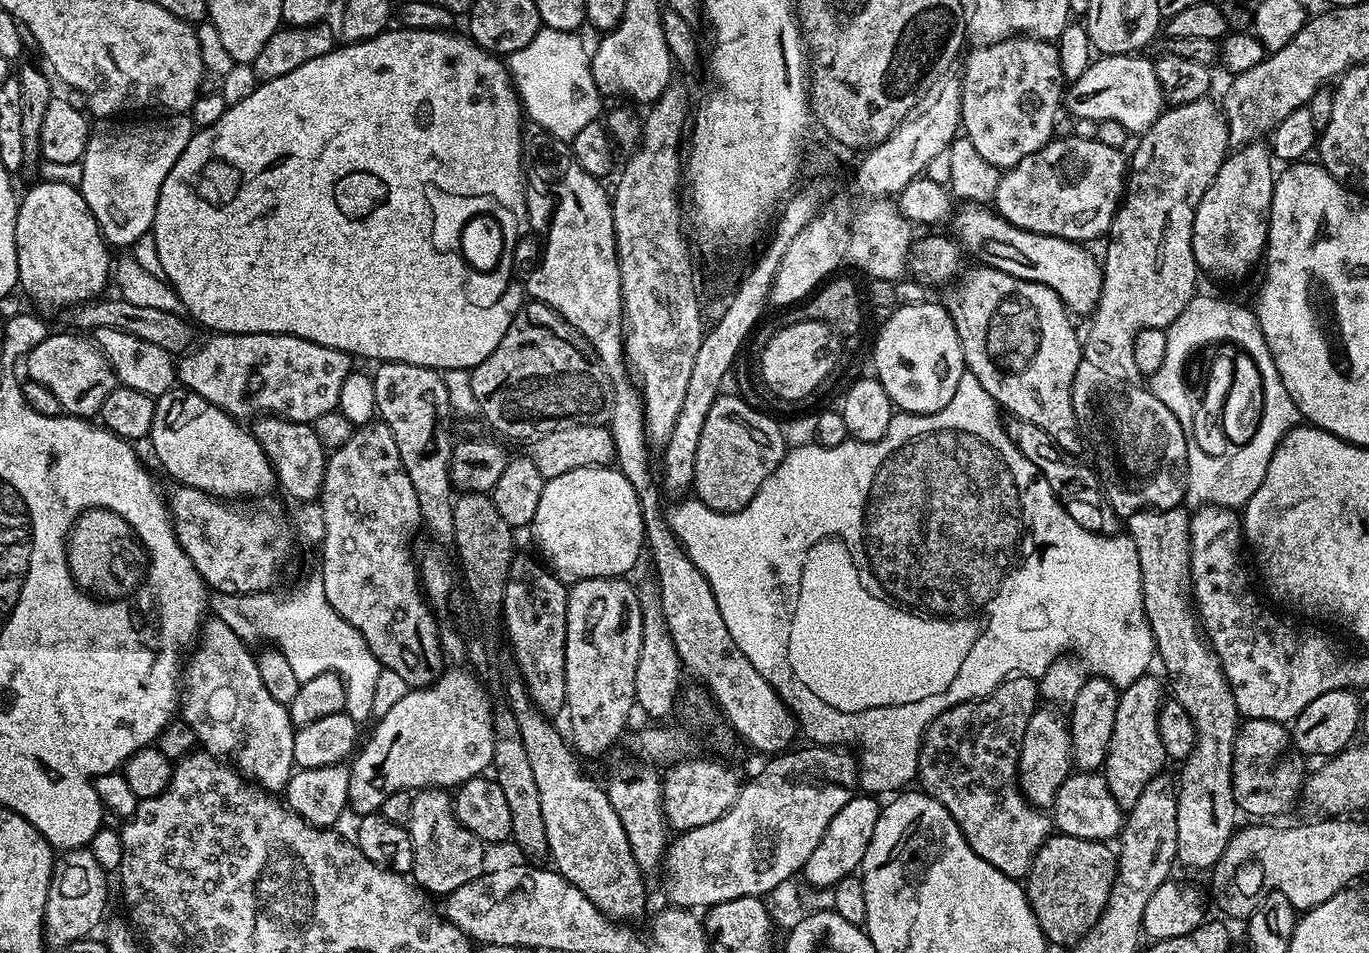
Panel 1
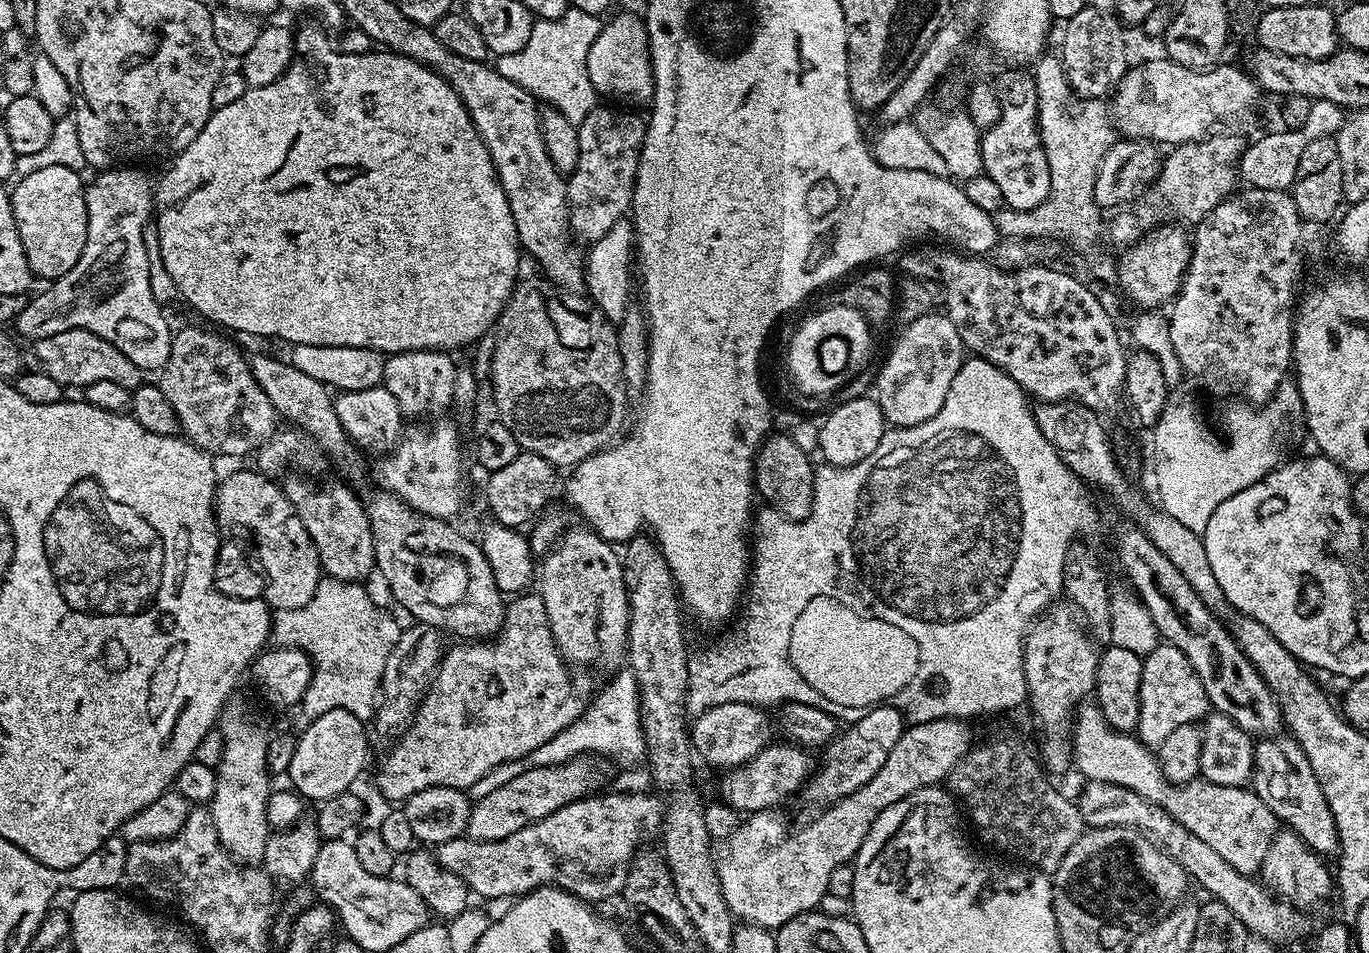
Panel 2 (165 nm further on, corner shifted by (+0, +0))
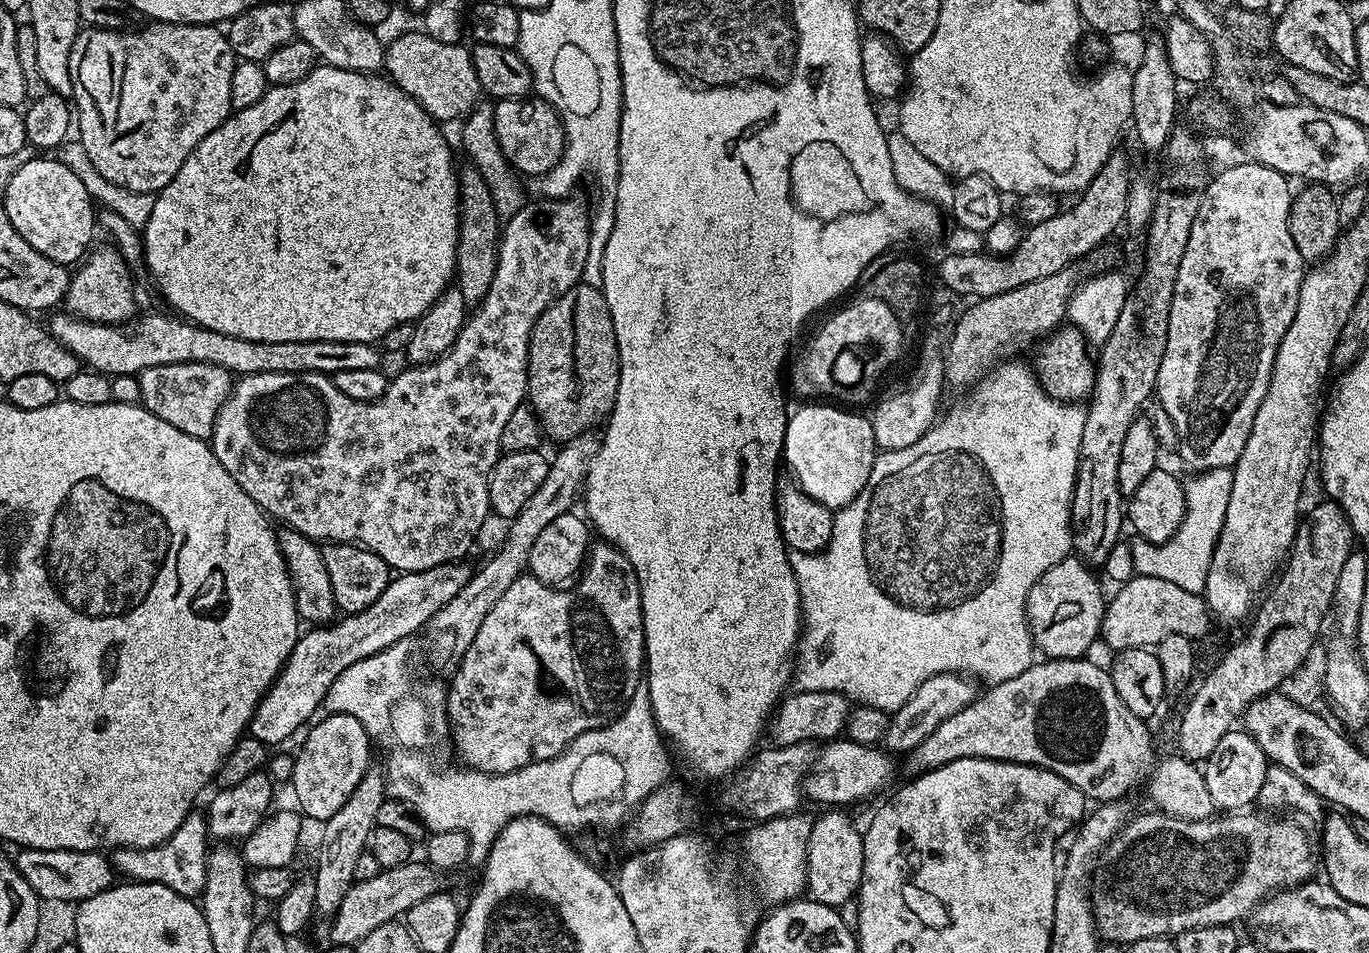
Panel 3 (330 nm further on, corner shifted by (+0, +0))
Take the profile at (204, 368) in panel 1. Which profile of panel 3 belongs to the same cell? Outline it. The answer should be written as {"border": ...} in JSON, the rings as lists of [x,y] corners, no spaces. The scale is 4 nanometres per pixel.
{"border":[[[178,362],[166,366],[150,366],[139,373],[140,404],[149,417],[170,422],[182,434],[208,442],[212,439],[212,427],[218,418],[218,410],[228,400],[234,383],[233,373],[222,366],[206,362]]]}

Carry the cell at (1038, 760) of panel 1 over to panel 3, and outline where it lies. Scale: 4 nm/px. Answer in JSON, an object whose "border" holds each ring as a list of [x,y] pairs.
{"border":[[[1069,554],[1059,560],[1030,590],[1024,604],[1024,614],[1028,617],[1028,632],[1032,643],[1050,660],[1079,660],[1092,643],[1097,643],[1100,627],[1104,621],[1106,592],[1100,589],[1091,567],[1079,556]]]}

